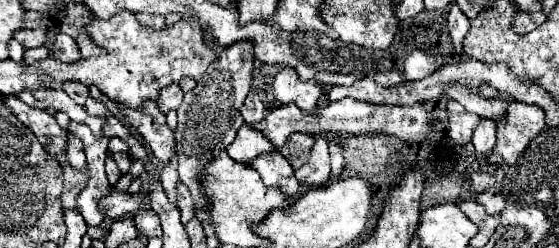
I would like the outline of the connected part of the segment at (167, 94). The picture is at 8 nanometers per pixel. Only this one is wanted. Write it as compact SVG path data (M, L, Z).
M163 88L157 106L163 114L167 114L169 110L177 110L181 100L183 100L183 90L181 88Z

